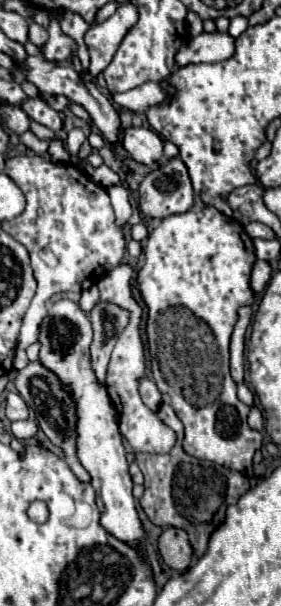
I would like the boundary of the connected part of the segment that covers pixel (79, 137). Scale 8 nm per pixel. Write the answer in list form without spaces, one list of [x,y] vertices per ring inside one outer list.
[[[75,128],[67,133],[66,146],[70,155],[77,154],[80,147],[86,140],[86,136],[82,130]]]

